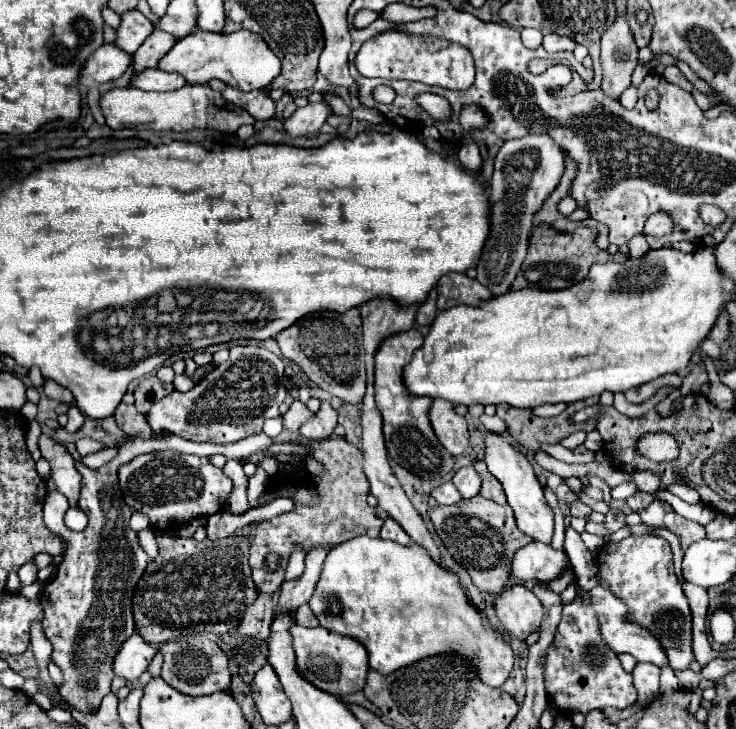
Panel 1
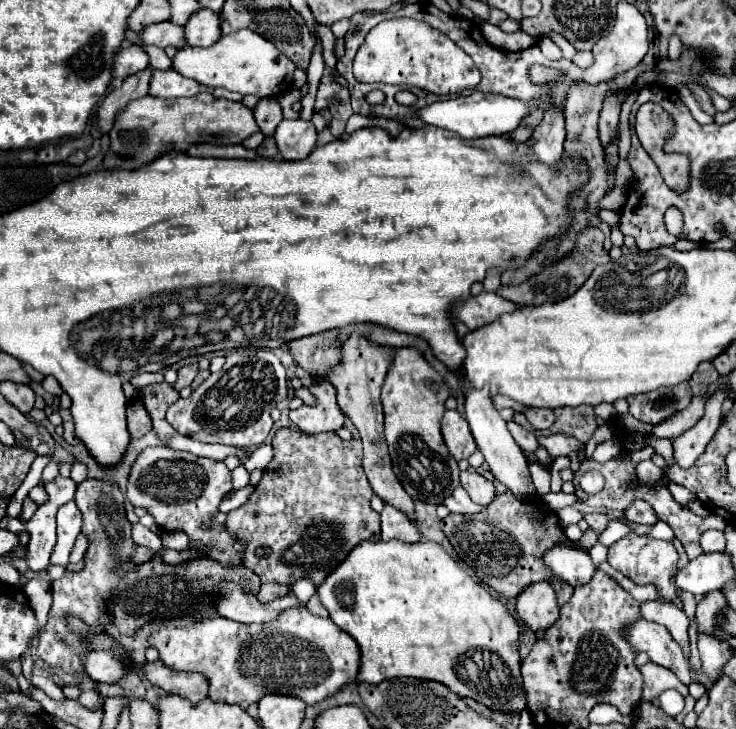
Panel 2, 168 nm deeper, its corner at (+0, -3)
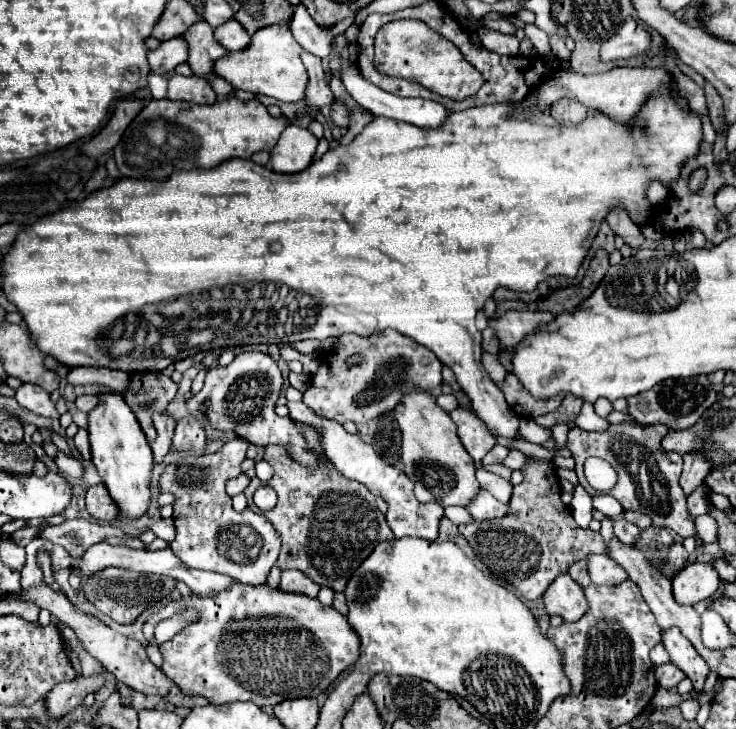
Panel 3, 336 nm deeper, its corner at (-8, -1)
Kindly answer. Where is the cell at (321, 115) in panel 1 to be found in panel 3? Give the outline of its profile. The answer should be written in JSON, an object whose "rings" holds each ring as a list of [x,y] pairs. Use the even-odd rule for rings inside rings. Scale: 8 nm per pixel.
{"rings":[[[288,125],[270,151],[272,169],[278,173],[298,173],[312,163],[316,147],[318,139],[308,129]]]}

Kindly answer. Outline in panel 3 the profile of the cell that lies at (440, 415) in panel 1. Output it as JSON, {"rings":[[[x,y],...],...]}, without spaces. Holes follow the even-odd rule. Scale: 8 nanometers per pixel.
{"rings":[[[458,407],[458,409],[450,411],[450,417],[458,427],[458,437],[464,445],[464,449],[478,463],[492,449],[496,439],[488,433],[488,429],[484,429],[484,425],[480,425],[480,419],[468,409]]]}

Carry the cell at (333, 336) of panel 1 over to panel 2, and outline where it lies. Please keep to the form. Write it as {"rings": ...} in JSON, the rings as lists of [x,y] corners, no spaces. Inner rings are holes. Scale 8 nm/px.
{"rings":[[[324,331],[318,335],[294,339],[288,343],[294,361],[308,371],[312,377],[322,379],[326,371],[338,365],[340,361],[340,347],[338,331]]]}

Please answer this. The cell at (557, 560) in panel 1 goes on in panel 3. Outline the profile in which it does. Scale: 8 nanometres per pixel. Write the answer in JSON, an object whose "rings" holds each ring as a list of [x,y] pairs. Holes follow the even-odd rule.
{"rings":[[[588,555],[588,575],[594,585],[618,585],[628,579],[622,565],[612,561],[606,555]]]}

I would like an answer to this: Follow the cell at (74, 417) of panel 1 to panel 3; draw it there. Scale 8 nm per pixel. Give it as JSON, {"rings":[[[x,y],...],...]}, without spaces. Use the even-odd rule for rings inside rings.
{"rings":[[[80,429],[74,437],[74,445],[76,449],[82,453],[84,459],[90,459],[90,445],[88,445],[88,431],[86,429]]]}

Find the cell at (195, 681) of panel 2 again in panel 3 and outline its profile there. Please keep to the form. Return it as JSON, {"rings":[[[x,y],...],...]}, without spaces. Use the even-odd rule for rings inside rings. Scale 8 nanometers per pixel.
{"rings":[[[40,585],[40,587],[24,589],[20,595],[26,601],[36,603],[40,609],[48,609],[56,619],[60,619],[64,625],[68,625],[76,633],[76,637],[84,645],[84,649],[94,659],[98,659],[118,681],[122,681],[124,685],[132,687],[134,691],[142,691],[146,695],[160,695],[160,697],[164,697],[166,701],[170,701],[170,703],[174,703],[178,707],[202,707],[202,705],[208,705],[208,699],[202,697],[202,695],[186,695],[186,693],[180,693],[180,687],[174,685],[174,681],[160,667],[156,667],[148,659],[146,649],[136,639],[124,637],[118,631],[110,629],[106,623],[102,623],[98,617],[80,611],[78,607],[74,607],[70,603],[70,599],[62,591],[52,591],[48,585]]]}

